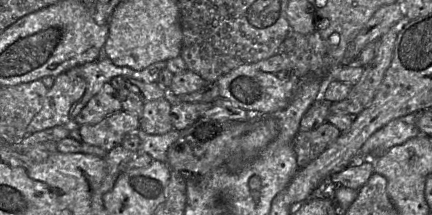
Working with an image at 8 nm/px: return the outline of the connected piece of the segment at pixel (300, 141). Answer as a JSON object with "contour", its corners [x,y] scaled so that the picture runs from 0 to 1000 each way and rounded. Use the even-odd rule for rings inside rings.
{"contour":[[[762,567],[722,605],[690,609],[678,651],[690,781],[734,735],[787,623],[789,609]]]}

